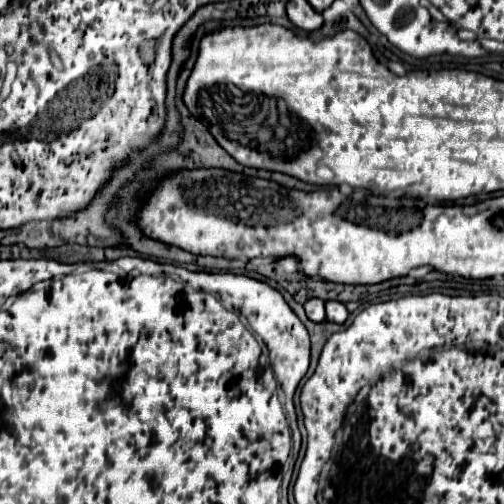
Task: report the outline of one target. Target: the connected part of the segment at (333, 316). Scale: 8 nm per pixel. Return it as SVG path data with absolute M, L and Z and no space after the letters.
M327 301L325 311L327 311L327 321L331 321L331 323L345 323L345 319L349 315L345 305L339 301Z

